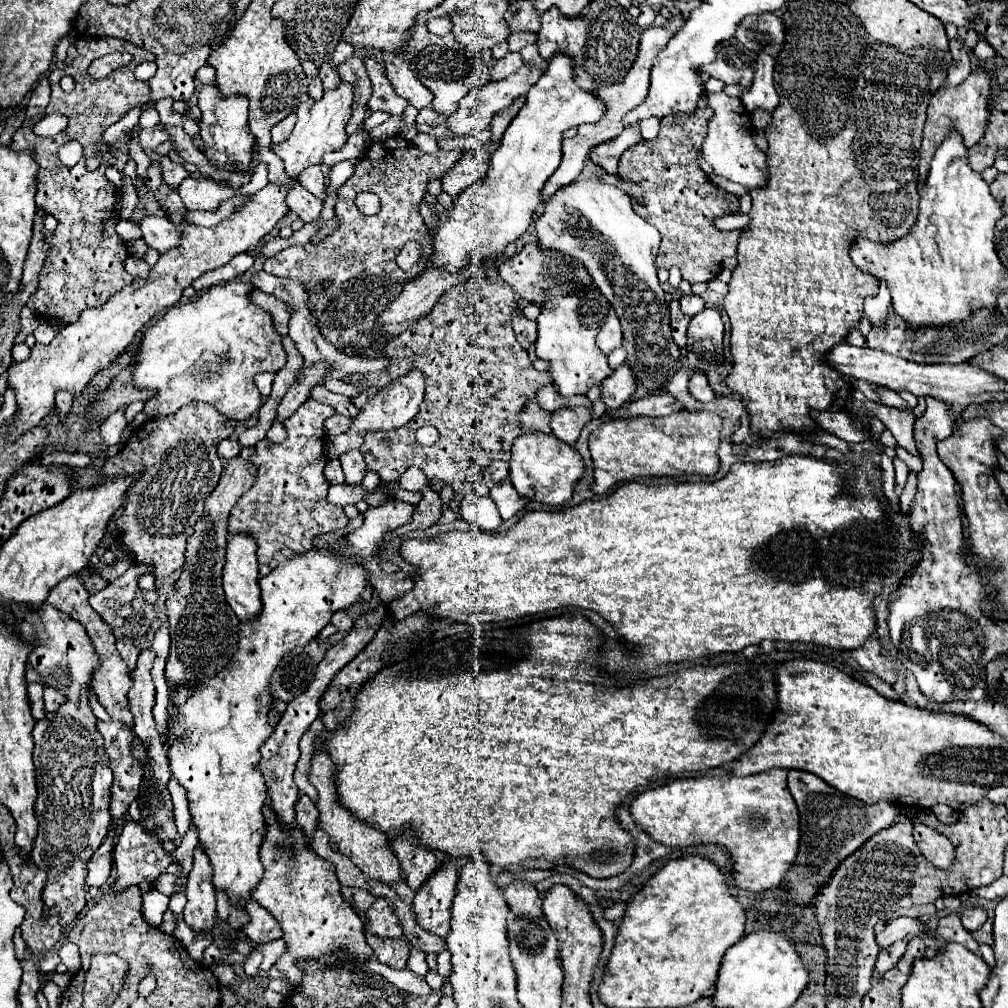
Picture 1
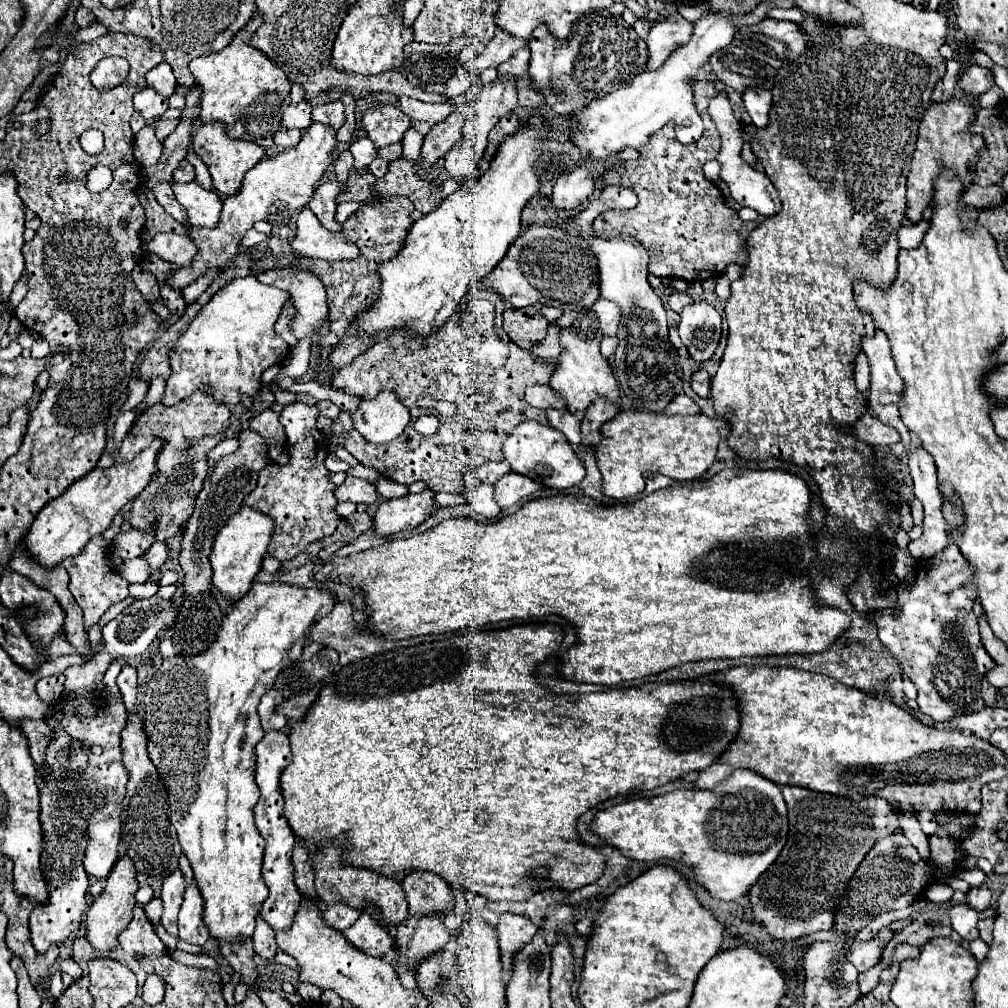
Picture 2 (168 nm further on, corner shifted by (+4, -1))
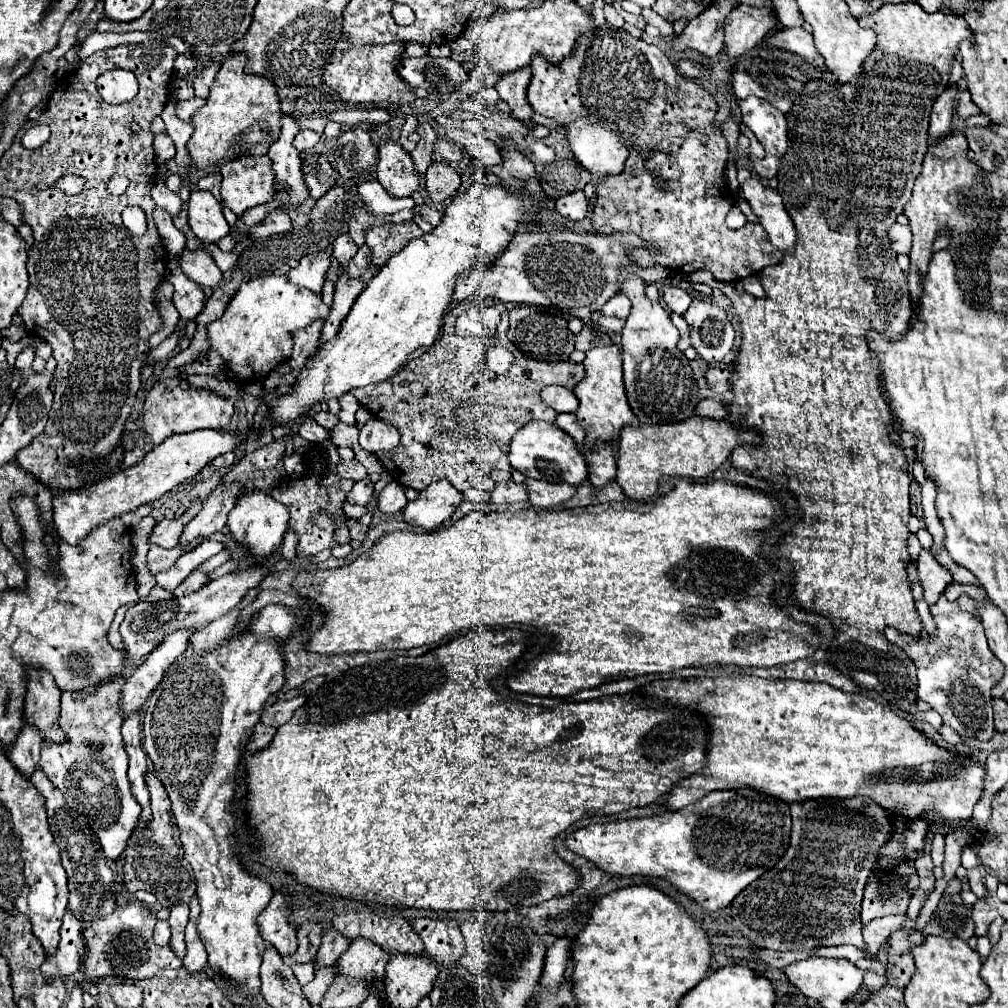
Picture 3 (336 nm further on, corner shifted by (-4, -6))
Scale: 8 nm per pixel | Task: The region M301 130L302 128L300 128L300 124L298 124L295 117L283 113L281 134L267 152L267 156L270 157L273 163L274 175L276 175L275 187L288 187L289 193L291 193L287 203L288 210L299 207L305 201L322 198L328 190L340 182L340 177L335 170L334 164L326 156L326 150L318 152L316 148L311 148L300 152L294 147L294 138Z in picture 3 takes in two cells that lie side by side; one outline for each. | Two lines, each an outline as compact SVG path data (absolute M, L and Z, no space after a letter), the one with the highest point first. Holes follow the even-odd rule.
M283 113L281 134L267 152L267 156L273 163L274 175L276 175L275 187L288 187L291 193L287 203L288 210L293 210L310 200L304 173L302 173L300 151L293 145L294 138L301 130L295 117Z
M311 148L300 152L300 158L310 200L322 198L328 190L340 182L340 177L335 170L334 164L326 156L326 150L318 152L316 148Z

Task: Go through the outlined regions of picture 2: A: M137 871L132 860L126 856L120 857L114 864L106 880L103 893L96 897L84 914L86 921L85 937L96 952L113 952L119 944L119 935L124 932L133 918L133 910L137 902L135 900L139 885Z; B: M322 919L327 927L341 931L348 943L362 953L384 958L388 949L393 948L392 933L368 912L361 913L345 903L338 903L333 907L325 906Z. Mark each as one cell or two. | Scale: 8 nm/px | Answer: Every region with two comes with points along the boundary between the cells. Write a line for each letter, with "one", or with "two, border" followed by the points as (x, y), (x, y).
A: one
B: two, border (361, 913), (350, 926), (341, 931)

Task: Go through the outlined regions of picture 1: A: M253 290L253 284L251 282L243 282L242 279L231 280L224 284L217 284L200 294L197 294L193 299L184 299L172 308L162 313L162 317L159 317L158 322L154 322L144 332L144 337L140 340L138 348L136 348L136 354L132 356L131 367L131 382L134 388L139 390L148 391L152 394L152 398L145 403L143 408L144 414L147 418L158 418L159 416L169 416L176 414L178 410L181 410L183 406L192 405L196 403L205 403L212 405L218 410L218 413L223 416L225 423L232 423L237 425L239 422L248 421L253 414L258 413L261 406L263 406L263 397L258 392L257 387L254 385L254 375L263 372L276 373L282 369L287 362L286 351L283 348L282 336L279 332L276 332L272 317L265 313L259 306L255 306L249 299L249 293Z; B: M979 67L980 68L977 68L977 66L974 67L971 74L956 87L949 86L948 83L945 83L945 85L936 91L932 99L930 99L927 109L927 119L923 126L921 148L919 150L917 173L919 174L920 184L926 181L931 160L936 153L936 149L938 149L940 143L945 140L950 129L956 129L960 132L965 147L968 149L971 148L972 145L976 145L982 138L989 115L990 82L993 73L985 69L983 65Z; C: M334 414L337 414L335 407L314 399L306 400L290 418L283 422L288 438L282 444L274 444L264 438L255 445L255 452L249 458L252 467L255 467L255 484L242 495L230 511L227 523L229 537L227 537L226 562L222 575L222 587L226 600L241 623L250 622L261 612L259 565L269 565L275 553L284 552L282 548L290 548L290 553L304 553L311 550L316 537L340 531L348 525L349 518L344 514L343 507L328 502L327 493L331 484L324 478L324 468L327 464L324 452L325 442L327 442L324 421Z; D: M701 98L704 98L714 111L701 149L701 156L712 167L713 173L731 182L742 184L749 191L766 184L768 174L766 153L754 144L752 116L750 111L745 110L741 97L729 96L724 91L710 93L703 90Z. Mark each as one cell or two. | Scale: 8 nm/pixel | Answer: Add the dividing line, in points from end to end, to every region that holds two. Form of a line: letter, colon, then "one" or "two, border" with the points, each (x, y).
A: one
B: one
C: two, border (229, 535), (240, 532), (247, 533), (256, 546), (256, 559), (259, 564)
D: one

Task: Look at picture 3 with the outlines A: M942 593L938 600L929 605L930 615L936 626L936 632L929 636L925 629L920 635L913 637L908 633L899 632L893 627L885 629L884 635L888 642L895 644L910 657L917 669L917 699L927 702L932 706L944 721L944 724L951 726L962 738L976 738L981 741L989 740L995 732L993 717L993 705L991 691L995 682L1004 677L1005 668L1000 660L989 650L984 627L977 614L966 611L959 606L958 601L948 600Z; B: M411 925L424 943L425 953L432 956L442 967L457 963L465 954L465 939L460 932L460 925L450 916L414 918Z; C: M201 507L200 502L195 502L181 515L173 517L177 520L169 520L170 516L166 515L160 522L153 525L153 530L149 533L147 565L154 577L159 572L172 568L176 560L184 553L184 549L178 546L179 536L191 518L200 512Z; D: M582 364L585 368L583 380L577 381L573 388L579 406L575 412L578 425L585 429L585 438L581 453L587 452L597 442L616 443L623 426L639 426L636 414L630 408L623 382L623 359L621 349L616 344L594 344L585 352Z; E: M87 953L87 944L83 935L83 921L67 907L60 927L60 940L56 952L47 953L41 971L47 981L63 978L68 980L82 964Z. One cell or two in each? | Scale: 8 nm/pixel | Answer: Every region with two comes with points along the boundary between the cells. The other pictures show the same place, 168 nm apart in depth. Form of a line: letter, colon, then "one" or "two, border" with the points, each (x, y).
A: one
B: one
C: two, border (149, 543), (162, 548), (170, 548), (177, 545)
D: one
E: one

